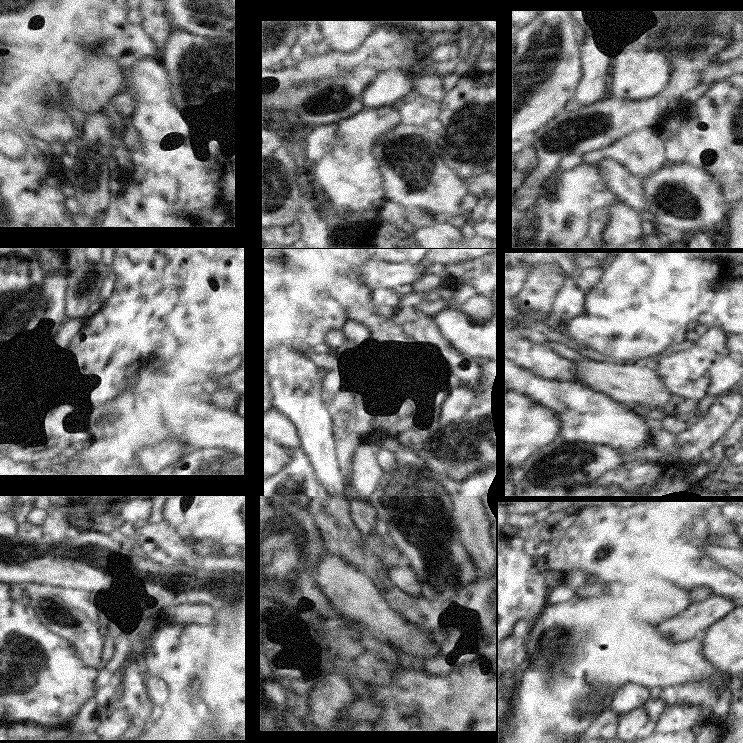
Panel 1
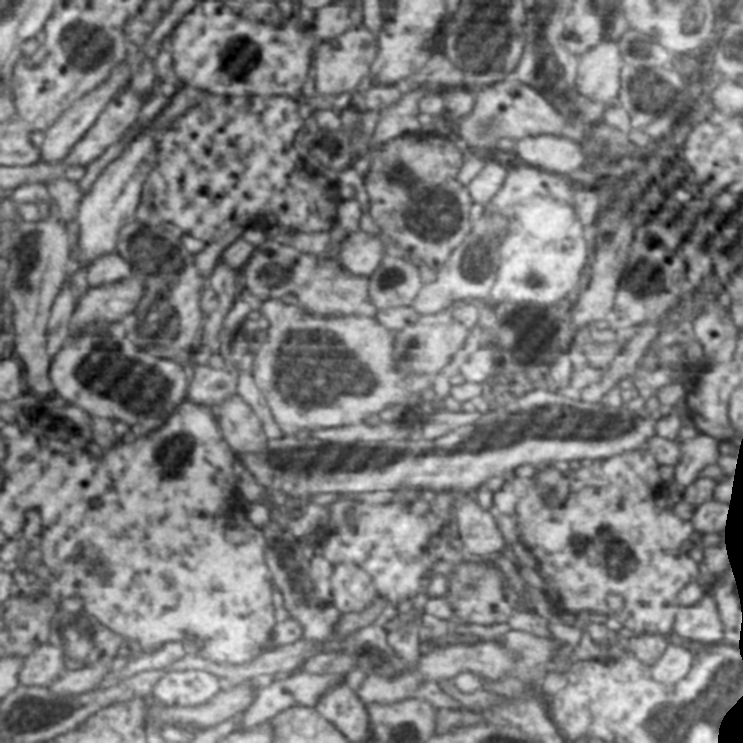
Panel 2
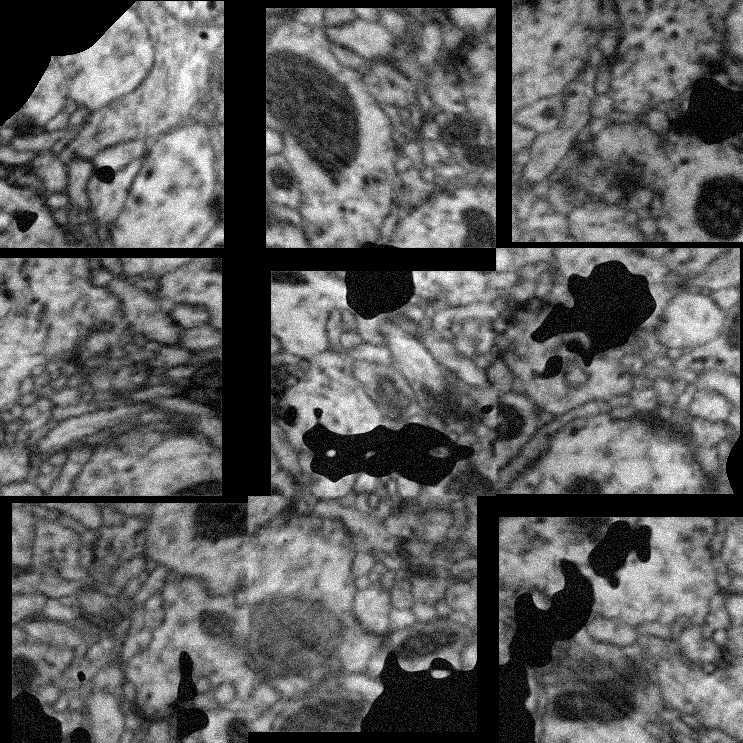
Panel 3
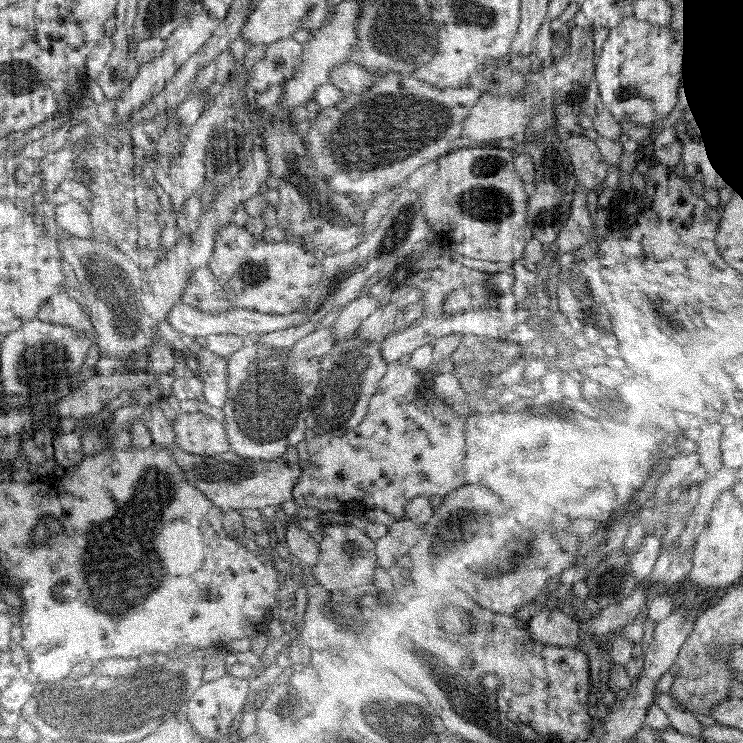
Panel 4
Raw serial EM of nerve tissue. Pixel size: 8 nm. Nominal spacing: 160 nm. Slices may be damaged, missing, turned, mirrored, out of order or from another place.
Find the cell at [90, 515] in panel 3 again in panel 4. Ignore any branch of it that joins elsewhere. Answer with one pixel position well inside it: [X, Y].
[742, 440]

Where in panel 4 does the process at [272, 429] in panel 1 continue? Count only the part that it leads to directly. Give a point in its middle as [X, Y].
[61, 308]

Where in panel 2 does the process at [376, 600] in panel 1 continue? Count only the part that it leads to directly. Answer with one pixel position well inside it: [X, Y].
[0, 680]

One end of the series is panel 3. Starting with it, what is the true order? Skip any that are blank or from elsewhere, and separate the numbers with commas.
3, 4, 2, 1

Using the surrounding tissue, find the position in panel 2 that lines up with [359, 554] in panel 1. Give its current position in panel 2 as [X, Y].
[0, 630]

